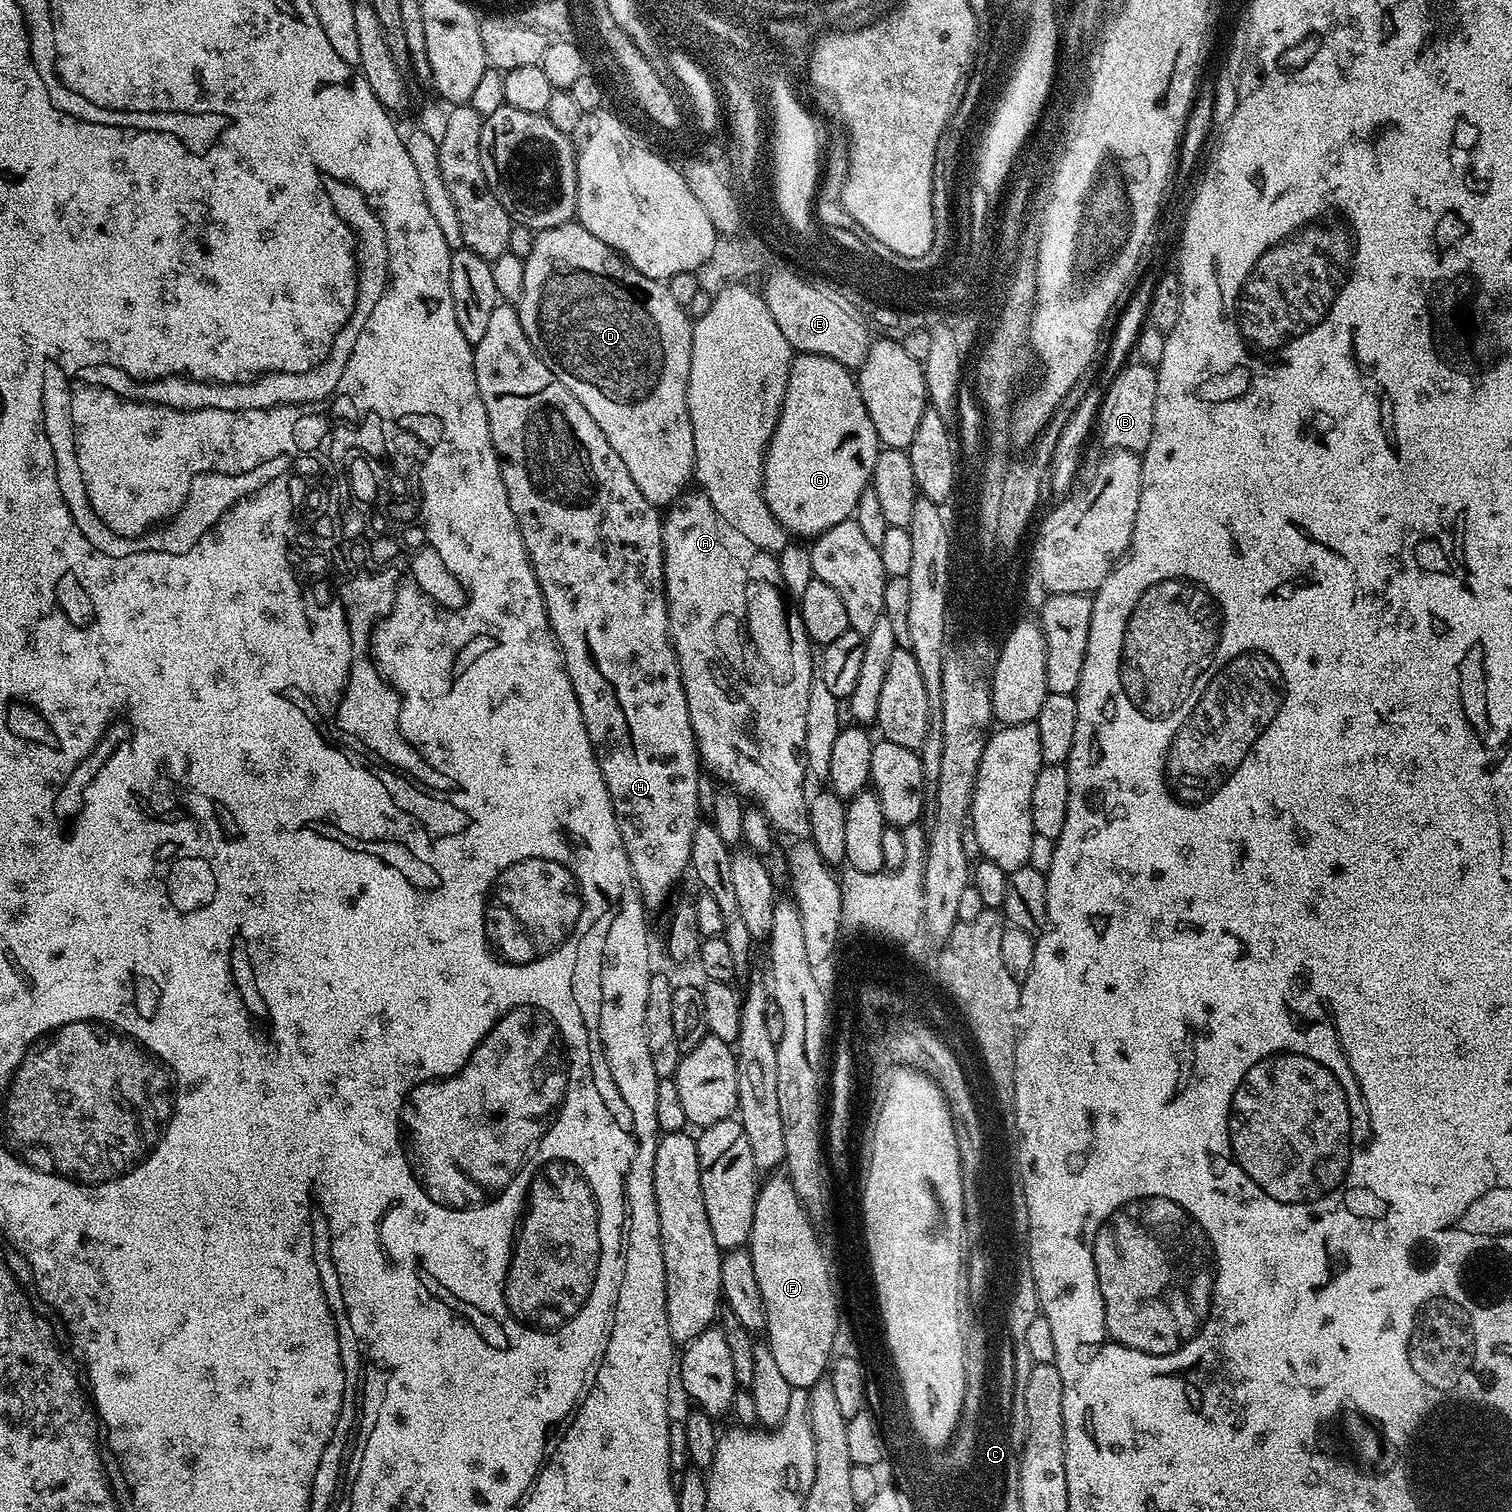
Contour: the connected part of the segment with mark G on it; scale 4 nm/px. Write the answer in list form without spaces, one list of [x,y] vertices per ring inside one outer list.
[[[809,352],[797,355],[788,375],[784,405],[776,429],[764,452],[766,506],[770,506],[774,518],[778,518],[780,525],[793,537],[821,536],[830,530],[830,526],[838,526],[838,522],[855,513],[862,490],[869,487],[881,447],[874,422],[870,422],[870,414],[866,414],[855,375],[844,365],[834,362],[834,358]]]

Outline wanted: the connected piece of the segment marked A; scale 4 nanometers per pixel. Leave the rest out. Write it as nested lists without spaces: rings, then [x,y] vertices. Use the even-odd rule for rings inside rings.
[[[699,490],[685,491],[674,503],[668,505],[662,516],[662,546],[664,547],[664,597],[668,603],[668,639],[672,642],[672,651],[676,653],[676,665],[680,671],[680,685],[686,698],[686,706],[690,714],[690,726],[696,739],[696,750],[705,773],[717,776],[721,785],[739,794],[745,801],[766,814],[769,824],[777,833],[785,832],[791,838],[808,836],[808,802],[803,800],[803,778],[805,769],[804,743],[806,742],[806,710],[808,695],[814,681],[813,645],[802,626],[799,611],[792,610],[788,616],[788,604],[784,601],[780,579],[780,561],[771,552],[763,552],[754,542],[749,542],[739,530],[734,530],[726,518],[722,518],[710,506],[710,498],[706,498]]]

